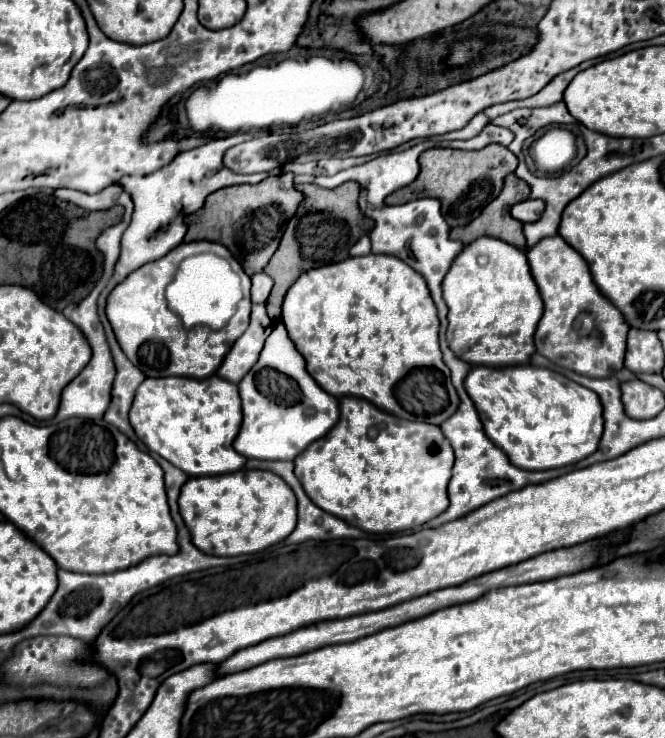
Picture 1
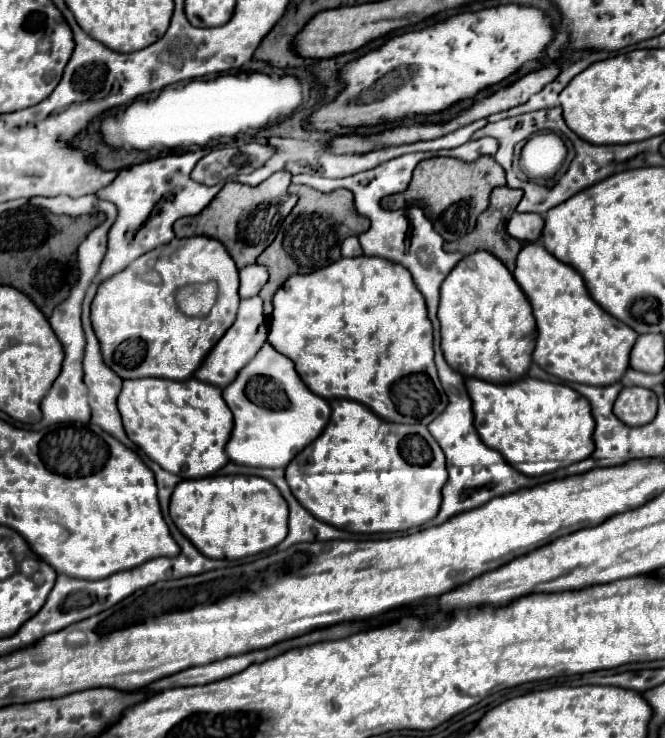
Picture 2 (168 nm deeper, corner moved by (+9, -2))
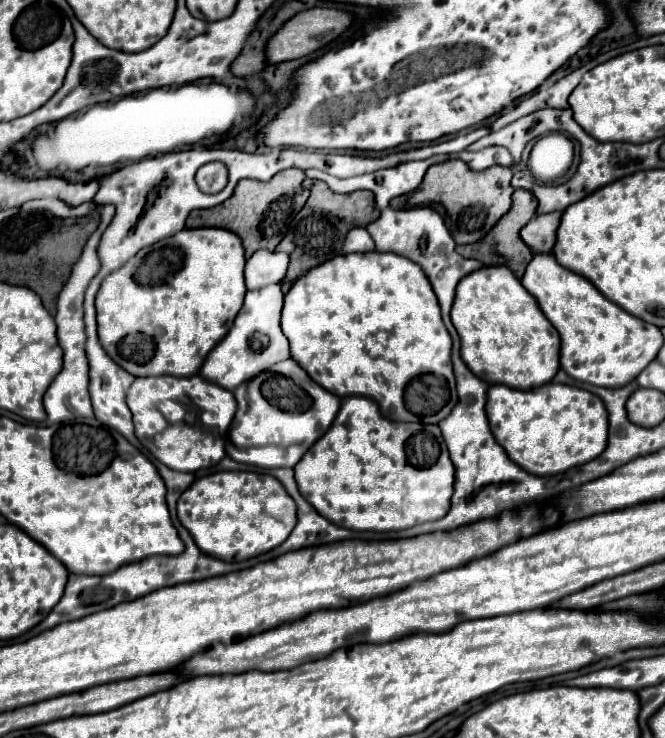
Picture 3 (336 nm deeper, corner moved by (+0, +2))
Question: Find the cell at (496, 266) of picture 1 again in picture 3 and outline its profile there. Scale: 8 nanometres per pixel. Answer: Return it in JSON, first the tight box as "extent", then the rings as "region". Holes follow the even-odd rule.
{"extent":[450,264,560,390],"region":[[[502,264],[470,272],[460,280],[450,318],[460,336],[464,364],[488,384],[528,390],[550,382],[560,368],[560,338],[556,328],[542,314],[536,298]]]}

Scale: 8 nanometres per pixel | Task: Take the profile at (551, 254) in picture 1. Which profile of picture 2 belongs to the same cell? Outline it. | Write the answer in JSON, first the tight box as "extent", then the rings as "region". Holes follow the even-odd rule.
{"extent":[513,244,639,386],"region":[[[525,244],[519,252],[513,276],[533,306],[537,320],[537,348],[533,360],[545,372],[565,382],[589,386],[609,386],[623,378],[639,334],[597,306],[583,278],[571,266],[549,256],[541,244]]]}

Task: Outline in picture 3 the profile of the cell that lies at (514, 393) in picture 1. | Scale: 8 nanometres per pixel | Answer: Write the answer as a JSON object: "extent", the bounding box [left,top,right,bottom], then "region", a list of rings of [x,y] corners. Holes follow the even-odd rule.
{"extent":[488,382,608,476],"region":[[[548,382],[534,390],[514,390],[504,384],[488,388],[488,422],[506,454],[536,476],[554,476],[582,466],[606,448],[608,412],[602,400],[588,390]]]}

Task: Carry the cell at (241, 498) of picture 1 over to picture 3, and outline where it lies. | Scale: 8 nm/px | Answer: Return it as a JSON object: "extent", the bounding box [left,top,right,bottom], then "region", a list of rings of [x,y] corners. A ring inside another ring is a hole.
{"extent":[178,472,296,560],"region":[[[214,472],[198,478],[178,498],[178,518],[198,548],[220,560],[248,560],[280,546],[296,526],[296,504],[284,486],[258,472]]]}

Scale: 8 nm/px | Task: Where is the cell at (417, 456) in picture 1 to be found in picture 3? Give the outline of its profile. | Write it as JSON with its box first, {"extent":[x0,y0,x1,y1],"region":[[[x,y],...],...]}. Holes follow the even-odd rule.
{"extent":[296,396,454,532],"region":[[[346,396],[342,400],[342,408],[328,428],[328,432],[302,456],[302,460],[296,464],[296,482],[300,492],[304,492],[304,498],[322,514],[328,516],[334,524],[340,524],[342,528],[358,530],[358,532],[390,532],[390,530],[406,530],[414,524],[438,520],[450,510],[450,498],[452,498],[452,482],[454,482],[454,464],[450,462],[448,448],[442,448],[436,444],[434,438],[428,438],[426,434],[416,434],[408,444],[408,458],[404,456],[404,442],[408,440],[408,432],[422,432],[424,424],[416,422],[392,422],[384,418],[378,412],[378,404],[374,400],[368,400],[364,396]],[[432,460],[436,460],[430,468],[412,468],[414,466],[428,466]],[[410,462],[410,464],[408,464]]]}

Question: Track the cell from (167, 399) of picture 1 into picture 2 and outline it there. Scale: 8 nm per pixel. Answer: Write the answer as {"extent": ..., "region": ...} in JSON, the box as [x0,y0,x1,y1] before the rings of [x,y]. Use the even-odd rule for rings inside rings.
{"extent":[117,378,233,478],"region":[[[163,378],[128,379],[123,382],[123,390],[117,398],[117,408],[121,412],[129,440],[133,440],[163,470],[177,474],[179,478],[211,476],[229,462],[223,448],[233,428],[233,416],[225,400],[221,398],[221,388],[203,384],[197,378],[181,382]]]}

